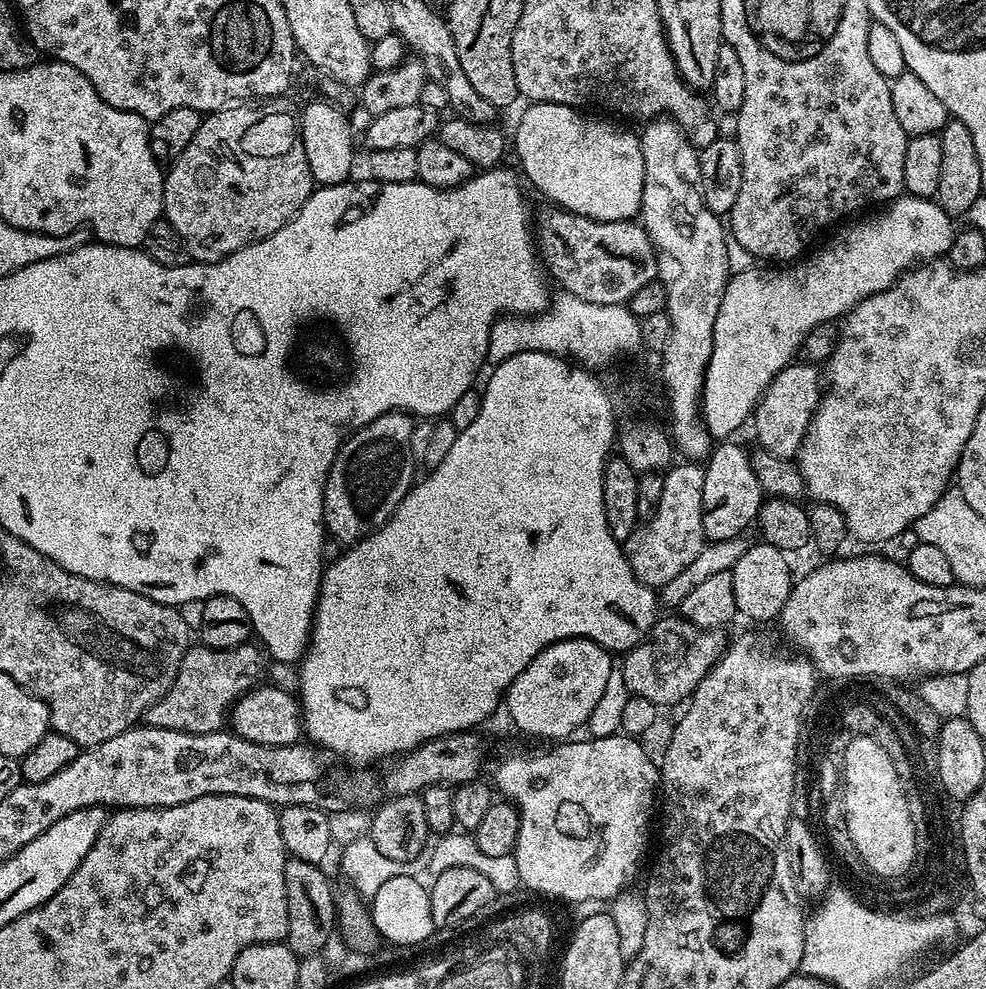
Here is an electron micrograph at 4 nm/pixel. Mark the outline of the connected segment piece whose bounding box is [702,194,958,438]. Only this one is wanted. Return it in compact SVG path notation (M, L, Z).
M901 194L887 206L853 219L844 226L849 228L841 227L829 244L821 243L811 255L799 262L792 262L784 267L753 266L745 272L735 273L722 294L722 306L714 322L714 350L704 375L702 415L708 433L713 438L735 437L732 435L747 420L749 423L753 419L756 403L760 401L760 396L768 389L772 379L787 364L797 359L804 341L815 327L839 321L866 298L885 292L902 273L910 271L917 264L947 257L952 239L958 231L957 225L952 224L955 224L953 217L948 216L935 199Z

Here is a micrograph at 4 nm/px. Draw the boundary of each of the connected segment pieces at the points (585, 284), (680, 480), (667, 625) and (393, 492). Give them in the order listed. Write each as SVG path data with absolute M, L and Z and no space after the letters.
M544 206L548 208L535 209L534 212L534 243L538 255L546 269L547 275L553 281L561 284L563 291L569 296L577 296L586 302L594 302L602 306L611 304L627 305L628 300L642 286L651 280L657 279L656 275L656 248L643 223L635 219L630 220L591 220L564 208Z
M696 462L680 463L684 464L673 463L663 473L662 498L654 516L643 521L622 544L636 577L653 590L663 588L670 578L678 578L678 574L698 558L706 543L702 526L704 470Z
M673 614L665 618L657 619L656 625L652 627L648 637L644 639L636 648L631 648L629 652L623 653L622 663L619 665L622 670L622 678L626 678L626 686L631 695L638 698L646 698L646 702L657 706L663 704L676 704L687 701L691 697L692 691L706 678L706 674L724 657L724 651L728 649L729 637L724 637L725 633L718 628L699 628Z
M387 412L365 428L359 428L341 444L334 462L330 466L330 474L324 487L324 527L327 535L341 540L341 545L351 546L363 540L371 532L382 527L396 513L396 507L412 488L412 429L414 420L407 412Z

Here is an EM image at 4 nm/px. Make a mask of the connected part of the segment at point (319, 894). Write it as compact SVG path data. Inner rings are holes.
M285 859L286 914L288 915L288 949L298 957L323 953L326 942L334 935L334 925L338 920L338 902L333 896L332 884L325 869L319 864Z

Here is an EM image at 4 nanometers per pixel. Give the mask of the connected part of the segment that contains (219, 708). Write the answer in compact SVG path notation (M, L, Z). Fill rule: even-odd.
M252 642L228 648L225 652L203 646L189 647L170 690L166 690L166 694L148 708L147 723L154 728L190 734L221 731L234 705L243 700L252 689L259 688L265 679L264 660L266 661L265 653Z

